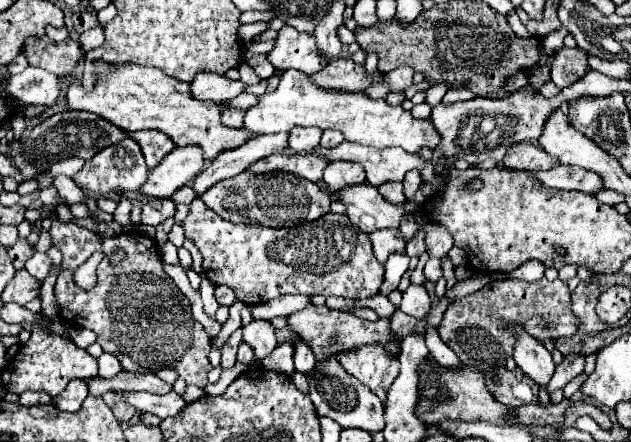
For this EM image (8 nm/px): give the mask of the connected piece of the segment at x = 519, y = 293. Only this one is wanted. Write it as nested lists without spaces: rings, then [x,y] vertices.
[[[508,278],[490,282],[478,292],[450,302],[438,332],[464,366],[476,366],[486,372],[496,366],[504,366],[506,358],[512,356],[514,334],[512,330],[502,330],[502,322],[520,322],[524,330],[538,340],[572,336],[578,330],[578,318],[574,318],[574,312],[570,310],[570,290],[566,282],[548,282],[546,278],[524,282]]]

